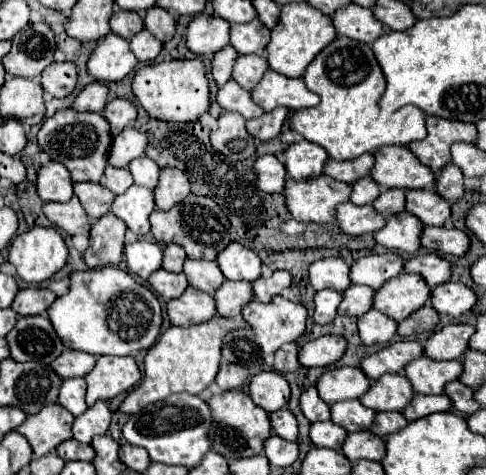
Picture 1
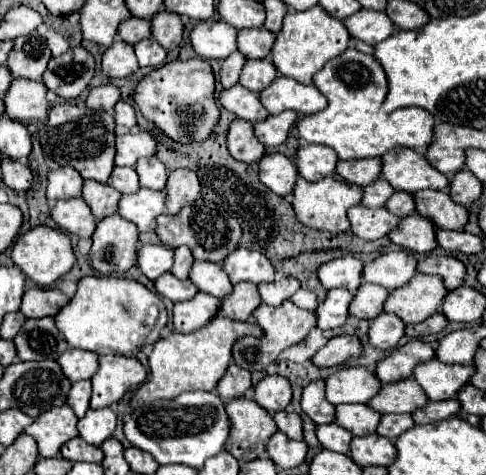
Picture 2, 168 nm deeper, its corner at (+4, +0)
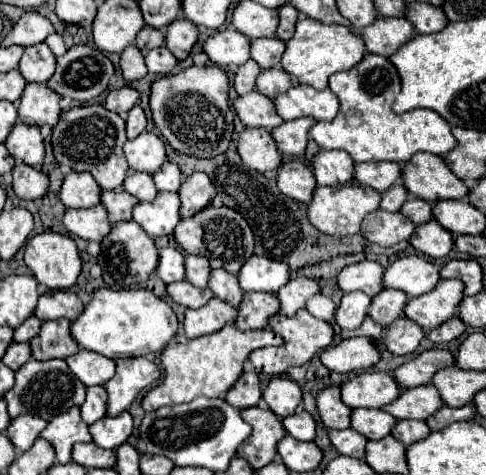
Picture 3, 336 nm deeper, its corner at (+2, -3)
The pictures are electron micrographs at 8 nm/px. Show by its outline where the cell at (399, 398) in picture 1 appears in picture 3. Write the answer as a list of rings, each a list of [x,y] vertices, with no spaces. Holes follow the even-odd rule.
[[[428,384],[428,386],[404,390],[396,402],[386,404],[382,410],[392,414],[398,420],[402,420],[402,418],[426,420],[442,406],[444,406],[444,402],[440,398],[440,392],[432,384]]]

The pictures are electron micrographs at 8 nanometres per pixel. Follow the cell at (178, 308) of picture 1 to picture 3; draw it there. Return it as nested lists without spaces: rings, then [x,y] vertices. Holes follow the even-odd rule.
[[[212,298],[206,306],[198,310],[186,310],[184,316],[184,332],[188,338],[198,338],[202,334],[214,334],[216,330],[234,324],[238,316],[238,308],[230,306],[224,300]]]

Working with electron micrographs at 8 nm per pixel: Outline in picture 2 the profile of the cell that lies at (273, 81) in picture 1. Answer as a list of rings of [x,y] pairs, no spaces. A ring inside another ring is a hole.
[[[278,75],[258,95],[260,95],[260,103],[268,109],[270,115],[278,115],[284,109],[310,115],[326,107],[326,97],[314,85],[304,85],[284,75]]]

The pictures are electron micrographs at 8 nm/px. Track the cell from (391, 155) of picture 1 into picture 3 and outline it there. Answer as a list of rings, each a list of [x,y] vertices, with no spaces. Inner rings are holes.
[[[418,152],[404,164],[404,186],[410,194],[424,198],[428,202],[438,202],[446,198],[466,198],[470,186],[454,176],[442,156]]]

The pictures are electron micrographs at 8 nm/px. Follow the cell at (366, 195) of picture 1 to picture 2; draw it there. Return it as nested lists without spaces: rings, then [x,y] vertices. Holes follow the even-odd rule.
[[[376,179],[362,189],[362,205],[366,207],[384,207],[386,199],[394,193],[394,189],[384,181]]]

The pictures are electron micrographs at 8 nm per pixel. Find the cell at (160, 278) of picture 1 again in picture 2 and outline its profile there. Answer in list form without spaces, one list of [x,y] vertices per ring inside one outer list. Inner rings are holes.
[[[164,273],[160,275],[156,281],[154,281],[154,287],[156,291],[162,295],[162,297],[168,297],[170,301],[186,301],[186,299],[192,299],[196,295],[196,287],[194,283],[190,283],[188,279],[180,281],[176,279],[172,273]]]

